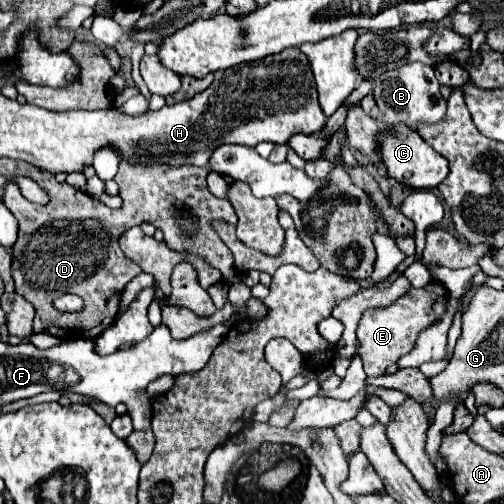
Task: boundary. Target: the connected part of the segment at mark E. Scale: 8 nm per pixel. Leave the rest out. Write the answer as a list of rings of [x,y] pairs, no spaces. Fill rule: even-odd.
[[[432,280],[426,288],[412,288],[408,296],[402,296],[396,304],[390,308],[372,308],[362,314],[358,324],[358,340],[360,340],[360,358],[364,362],[364,372],[368,376],[382,376],[390,366],[396,364],[398,358],[410,352],[416,336],[424,326],[432,324],[432,320],[438,320],[444,314],[444,304],[448,302],[448,290]]]

